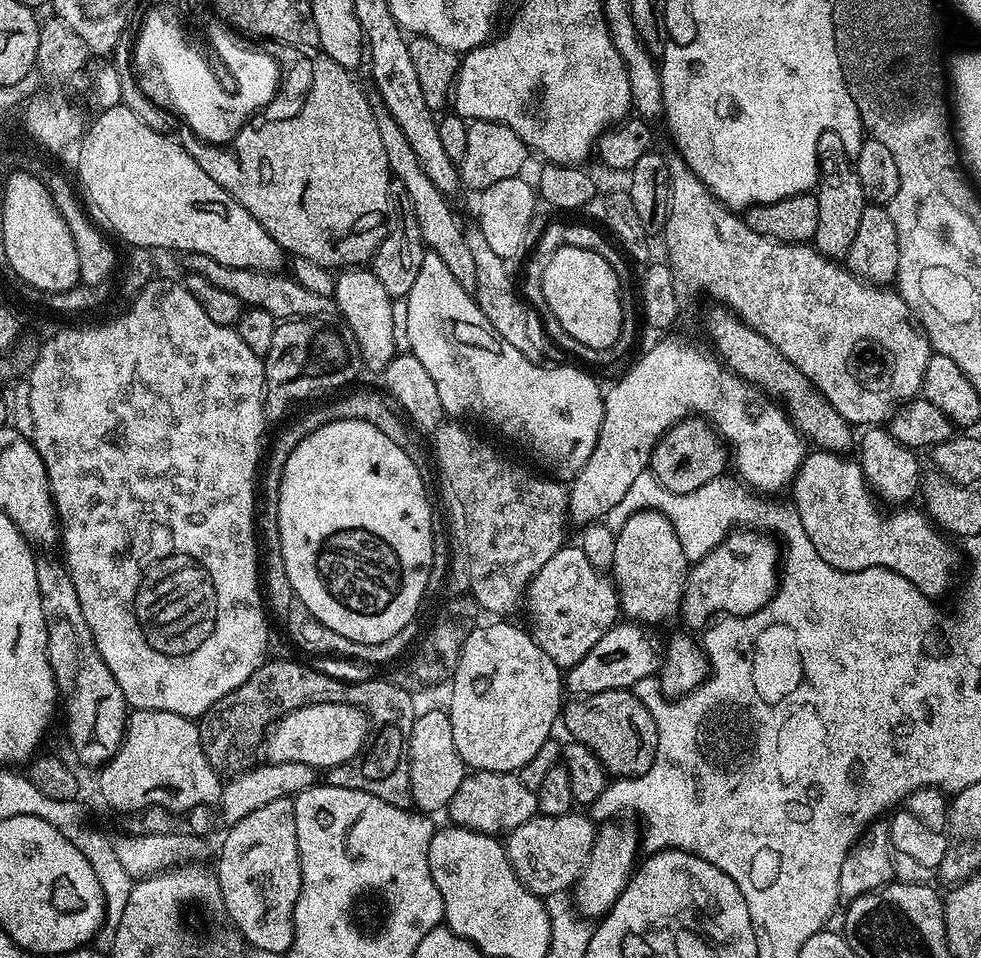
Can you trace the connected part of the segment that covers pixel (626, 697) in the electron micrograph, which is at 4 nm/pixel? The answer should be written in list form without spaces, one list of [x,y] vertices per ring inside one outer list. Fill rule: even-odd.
[[[619,688],[618,690],[606,690],[598,694],[572,698],[562,708],[562,724],[568,727],[568,732],[575,743],[586,746],[602,762],[605,772],[616,778],[641,776],[654,766],[654,758],[658,750],[658,726],[654,726],[654,718],[650,710],[631,690]]]

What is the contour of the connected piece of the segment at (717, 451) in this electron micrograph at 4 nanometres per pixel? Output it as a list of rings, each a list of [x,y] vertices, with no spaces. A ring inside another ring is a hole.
[[[700,418],[680,421],[661,436],[652,448],[650,471],[666,490],[684,494],[705,486],[712,479],[725,475],[724,467],[729,467],[730,449],[711,423]]]

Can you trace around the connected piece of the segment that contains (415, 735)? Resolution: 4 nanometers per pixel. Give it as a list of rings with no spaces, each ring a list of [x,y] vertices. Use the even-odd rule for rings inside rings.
[[[443,707],[428,708],[417,715],[408,731],[406,751],[413,805],[424,814],[443,813],[466,775],[464,759],[458,754],[458,746],[454,746],[452,719]]]

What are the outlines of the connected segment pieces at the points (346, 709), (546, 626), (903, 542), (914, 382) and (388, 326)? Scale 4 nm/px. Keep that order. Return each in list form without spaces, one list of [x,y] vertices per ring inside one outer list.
[[[311,704],[305,708],[295,708],[268,729],[262,740],[263,759],[269,764],[306,762],[317,770],[339,768],[361,755],[369,739],[368,728],[369,717],[364,709],[355,708],[353,704]]]
[[[565,546],[556,551],[554,558],[550,558],[550,562],[546,562],[546,566],[542,566],[540,573],[528,583],[526,604],[527,600],[528,612],[532,615],[530,631],[536,637],[536,644],[561,670],[573,668],[578,661],[586,658],[586,654],[598,646],[598,638],[615,628],[622,616],[620,593],[611,575],[601,574],[579,546]]]
[[[812,450],[805,455],[795,478],[790,485],[794,511],[806,530],[806,538],[814,542],[814,550],[822,562],[830,562],[843,572],[857,572],[866,568],[890,568],[902,574],[926,597],[936,597],[940,587],[948,580],[948,563],[952,560],[952,544],[947,535],[931,519],[926,511],[919,507],[904,506],[892,510],[885,518],[880,513],[881,505],[869,488],[863,470],[855,459],[845,458],[835,452]]]
[[[679,154],[673,155],[673,158],[671,157],[667,163],[669,168],[669,204],[662,239],[664,238],[664,248],[668,251],[667,263],[681,285],[697,284],[702,291],[709,292],[716,299],[713,301],[719,302],[729,312],[740,317],[742,322],[749,324],[758,334],[765,336],[787,360],[794,362],[794,366],[798,366],[798,370],[802,370],[802,374],[806,374],[806,378],[824,395],[830,402],[830,406],[834,406],[834,410],[838,410],[838,414],[842,414],[842,418],[853,426],[883,425],[891,417],[897,406],[903,405],[907,401],[915,400],[921,395],[924,386],[924,375],[926,374],[926,362],[930,362],[930,358],[934,353],[932,345],[928,343],[927,336],[922,334],[917,321],[912,313],[908,311],[908,304],[901,298],[899,291],[893,290],[888,286],[877,286],[869,284],[866,280],[861,280],[860,277],[849,272],[843,263],[831,260],[830,257],[823,256],[821,252],[817,252],[811,243],[787,244],[781,240],[772,240],[769,236],[763,236],[754,230],[750,230],[750,226],[746,221],[737,215],[733,209],[723,204],[690,171],[688,164]]]
[[[357,266],[345,268],[336,276],[335,299],[339,305],[339,315],[348,325],[358,360],[376,374],[383,373],[387,366],[398,354],[398,345],[394,342],[394,312],[393,297],[386,294],[382,282],[373,274],[371,267]]]

